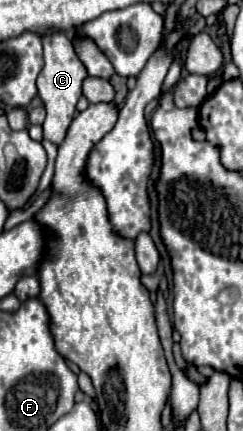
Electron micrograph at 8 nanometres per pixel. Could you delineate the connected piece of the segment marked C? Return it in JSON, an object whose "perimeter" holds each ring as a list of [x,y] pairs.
{"perimeter":[[[61,31],[43,35],[43,57],[45,57],[45,65],[37,77],[39,99],[47,111],[47,117],[43,121],[43,133],[45,139],[59,145],[63,143],[65,133],[75,117],[75,105],[83,95],[83,81],[87,79],[87,69],[83,67],[81,59],[75,55],[71,39]]]}

